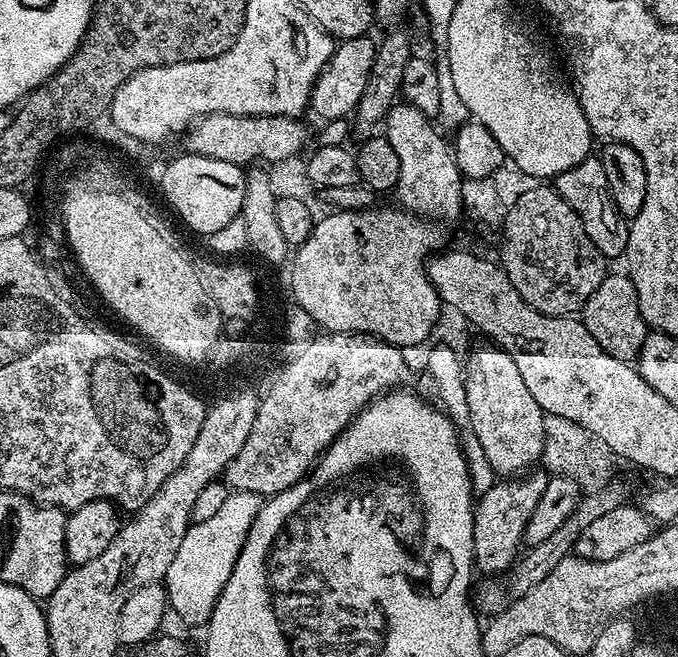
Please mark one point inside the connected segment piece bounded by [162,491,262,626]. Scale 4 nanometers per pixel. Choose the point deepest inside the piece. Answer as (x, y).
(208, 554)

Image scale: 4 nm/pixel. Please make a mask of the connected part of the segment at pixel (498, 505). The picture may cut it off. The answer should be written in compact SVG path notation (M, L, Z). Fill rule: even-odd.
M540 470L533 471L524 479L519 482L512 478L501 479L496 482L500 484L485 490L484 497L481 500L479 497L478 505L475 507L476 525L474 526L472 555L475 567L479 571L481 568L485 572L483 574L485 577L495 578L507 573L517 563L518 557L521 555L524 531L534 514L534 510L540 505L540 499L549 482L549 477L543 476ZM520 482L521 484L516 484Z

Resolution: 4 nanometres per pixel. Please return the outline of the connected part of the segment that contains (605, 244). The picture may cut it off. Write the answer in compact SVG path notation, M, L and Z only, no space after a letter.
M590 154L578 166L555 177L554 187L559 196L566 198L566 202L570 202L570 206L574 206L574 214L578 214L578 218L582 218L582 222L586 226L586 234L590 234L590 242L594 242L594 246L598 246L598 250L603 256L606 258L623 257L627 253L630 224L616 209L612 192L606 182L606 169L602 167L599 158Z

